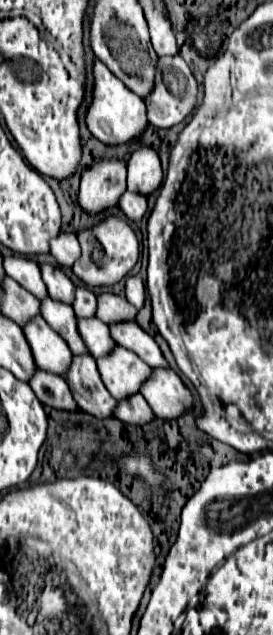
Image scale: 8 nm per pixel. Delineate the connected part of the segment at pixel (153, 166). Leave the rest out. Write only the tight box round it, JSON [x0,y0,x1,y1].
[128,146,162,196]

